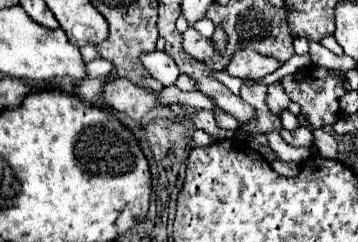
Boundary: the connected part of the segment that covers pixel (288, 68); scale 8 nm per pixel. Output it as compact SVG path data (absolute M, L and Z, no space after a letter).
M293 55L293 57L291 57L287 63L283 63L279 69L272 74L266 75L259 81L262 84L269 85L271 83L281 81L283 77L287 77L287 75L293 75L293 73L297 73L297 71L301 71L301 69L309 67L309 65L311 65L311 61L309 61L309 55L303 55L303 57L299 57L299 55Z

